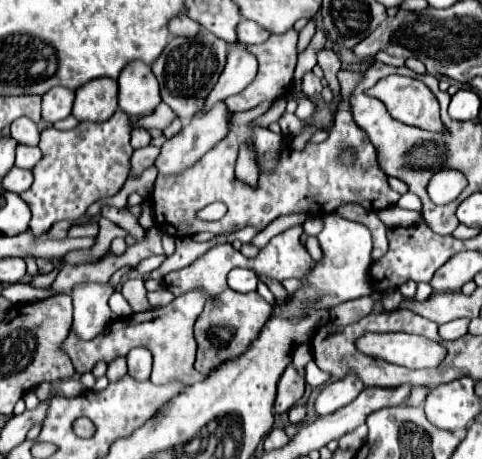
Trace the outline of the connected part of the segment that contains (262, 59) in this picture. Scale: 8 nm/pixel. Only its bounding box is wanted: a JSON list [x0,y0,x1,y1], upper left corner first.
[225,28,299,112]

